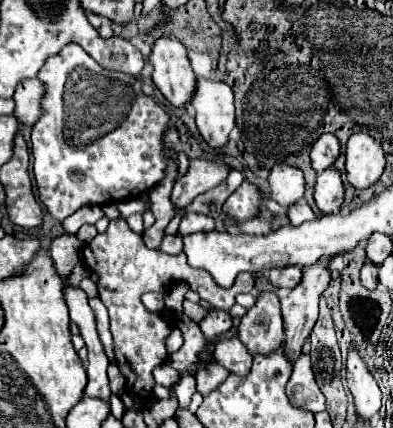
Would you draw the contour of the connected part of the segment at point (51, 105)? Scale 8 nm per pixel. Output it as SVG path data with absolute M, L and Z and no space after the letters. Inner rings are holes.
M66 46L62 54L46 60L38 78L46 84L46 98L42 102L44 116L32 130L34 178L42 204L58 222L82 206L104 206L152 190L164 178L168 160L176 162L176 148L164 146L170 116L142 92L142 82L136 76L106 70L80 46Z

